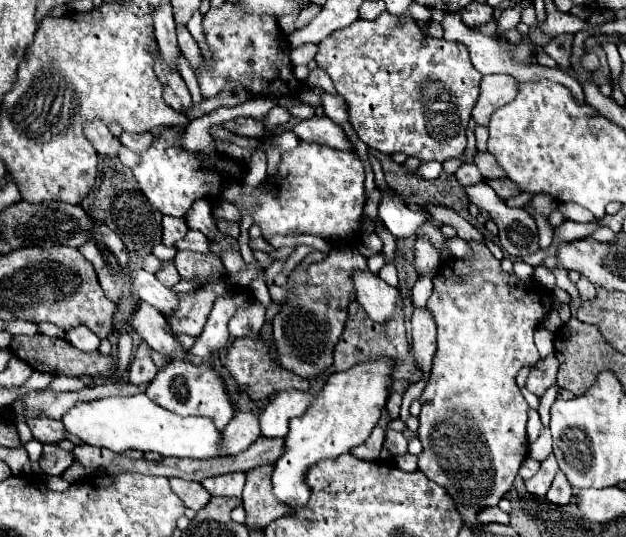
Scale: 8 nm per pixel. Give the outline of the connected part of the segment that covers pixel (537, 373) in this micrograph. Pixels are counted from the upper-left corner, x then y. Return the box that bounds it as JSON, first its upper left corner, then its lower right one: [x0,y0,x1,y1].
[526,355,558,397]

